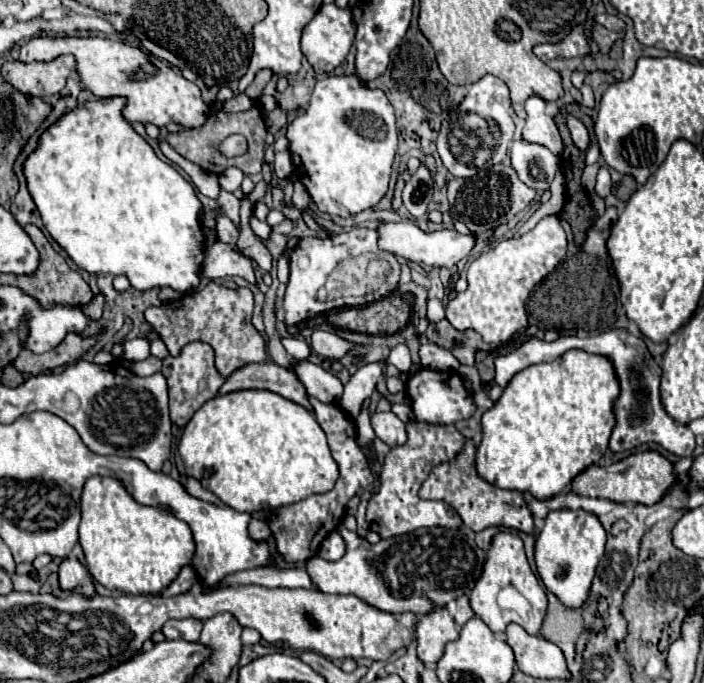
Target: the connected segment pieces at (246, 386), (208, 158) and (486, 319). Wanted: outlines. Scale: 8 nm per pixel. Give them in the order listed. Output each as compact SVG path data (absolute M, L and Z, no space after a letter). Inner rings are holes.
M265 362L265 364L243 366L241 370L237 370L237 374L231 374L227 378L225 386L221 386L221 394L229 394L237 390L269 390L313 412L307 398L307 390L297 378L297 374L277 364Z
M251 108L247 112L223 112L223 110L211 110L207 116L207 122L199 128L191 128L191 130L181 130L179 134L167 134L167 142L173 150L177 150L185 160L191 160L195 164L199 164L203 170L211 172L211 174L223 174L223 170L227 170L229 166L237 166L241 168L245 174L257 174L261 172L261 164L263 164L263 148L265 148L265 118L263 112L259 108ZM231 134L249 134L249 150L243 156L237 158L225 158L223 154L217 152L217 144L221 140L225 140Z
M545 216L539 224L519 236L501 240L495 248L475 258L467 270L467 290L447 302L445 318L455 330L475 330L487 344L503 344L529 326L525 300L533 286L541 282L565 258L567 238L557 216Z

